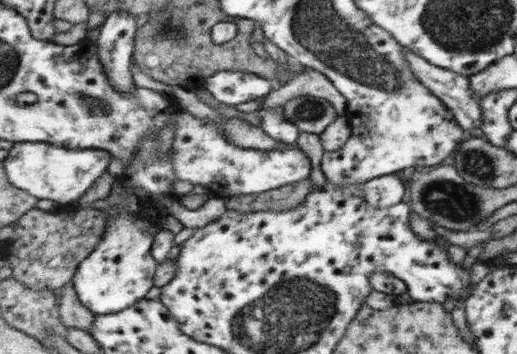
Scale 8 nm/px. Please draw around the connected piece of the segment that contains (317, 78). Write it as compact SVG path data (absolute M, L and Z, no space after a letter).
M307 67L301 74L292 76L280 88L273 89L264 99L259 110L274 110L276 106L284 106L297 96L317 96L330 101L337 116L346 110L346 97L326 78L325 74Z

